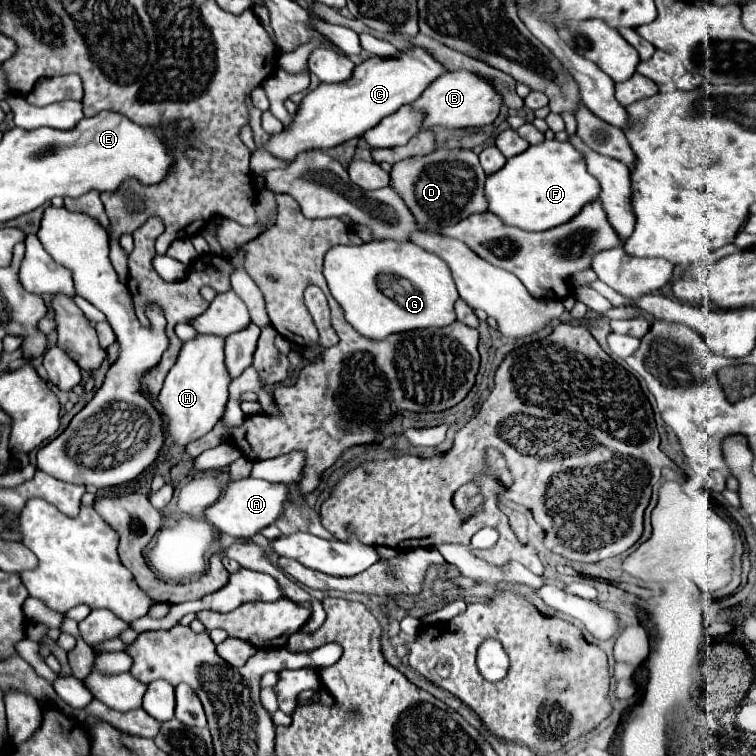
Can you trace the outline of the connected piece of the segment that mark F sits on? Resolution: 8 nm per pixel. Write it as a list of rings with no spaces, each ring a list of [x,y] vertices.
[[[544,140],[538,146],[530,146],[526,152],[512,156],[504,168],[486,178],[484,194],[488,200],[488,212],[498,216],[506,226],[522,230],[546,230],[556,224],[564,224],[580,212],[584,204],[598,198],[600,184],[586,170],[582,154],[568,142]]]

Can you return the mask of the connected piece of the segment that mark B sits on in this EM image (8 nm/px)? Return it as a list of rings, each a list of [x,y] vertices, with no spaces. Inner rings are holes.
[[[456,70],[456,72],[446,72],[440,78],[436,78],[422,92],[422,96],[416,102],[412,102],[412,108],[422,112],[424,116],[420,124],[422,130],[430,130],[434,126],[460,130],[460,128],[482,128],[482,126],[492,124],[498,116],[500,104],[502,104],[502,98],[488,80],[468,70]]]

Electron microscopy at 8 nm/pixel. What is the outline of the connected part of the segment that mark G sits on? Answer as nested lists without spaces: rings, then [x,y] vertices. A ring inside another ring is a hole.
[[[372,240],[362,246],[334,246],[324,258],[324,276],[332,296],[342,306],[346,320],[362,334],[372,340],[382,340],[394,332],[406,332],[416,328],[442,328],[456,320],[454,302],[458,300],[456,284],[450,268],[436,254],[412,244],[394,240]]]

